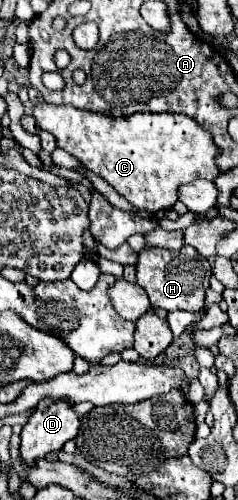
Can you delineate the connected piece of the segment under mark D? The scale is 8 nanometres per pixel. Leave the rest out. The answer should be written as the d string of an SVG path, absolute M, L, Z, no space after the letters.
M39 402L21 432L21 456L27 464L63 448L79 432L79 416L69 402Z

